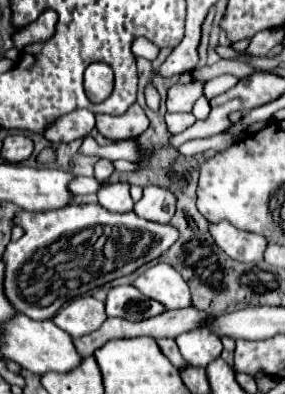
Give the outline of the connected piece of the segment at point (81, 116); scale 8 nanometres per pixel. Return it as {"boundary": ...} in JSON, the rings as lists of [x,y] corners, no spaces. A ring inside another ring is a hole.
{"boundary":[[[77,109],[49,123],[49,127],[45,127],[43,131],[43,137],[51,143],[71,143],[79,137],[89,135],[93,127],[95,127],[95,115],[91,111]]]}

